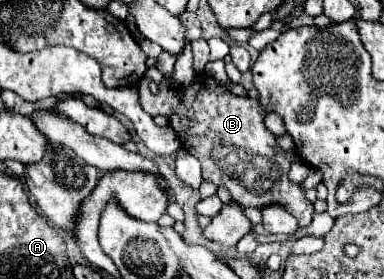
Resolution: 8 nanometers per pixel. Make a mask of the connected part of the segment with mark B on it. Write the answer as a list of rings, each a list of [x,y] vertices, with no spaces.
[[[166,73],[164,81],[158,83],[158,93],[150,93],[149,83],[151,79],[143,77],[139,81],[138,91],[140,91],[140,105],[146,113],[162,113],[170,127],[174,129],[174,133],[178,135],[180,143],[184,145],[184,149],[188,153],[192,153],[194,157],[198,157],[198,161],[202,163],[202,177],[204,181],[210,181],[214,185],[222,185],[228,189],[228,193],[232,195],[232,201],[236,201],[238,205],[244,207],[264,207],[268,205],[268,201],[280,201],[296,219],[300,227],[306,227],[312,221],[312,213],[314,207],[312,203],[306,199],[304,189],[300,185],[294,185],[288,181],[288,169],[294,161],[294,153],[292,151],[282,151],[276,143],[276,137],[264,127],[264,111],[260,109],[260,103],[256,99],[248,99],[248,97],[236,97],[234,93],[230,93],[222,83],[218,83],[214,77],[206,75],[206,73],[194,73],[194,79],[190,85],[184,87],[184,91],[176,89],[172,85],[172,75]]]

